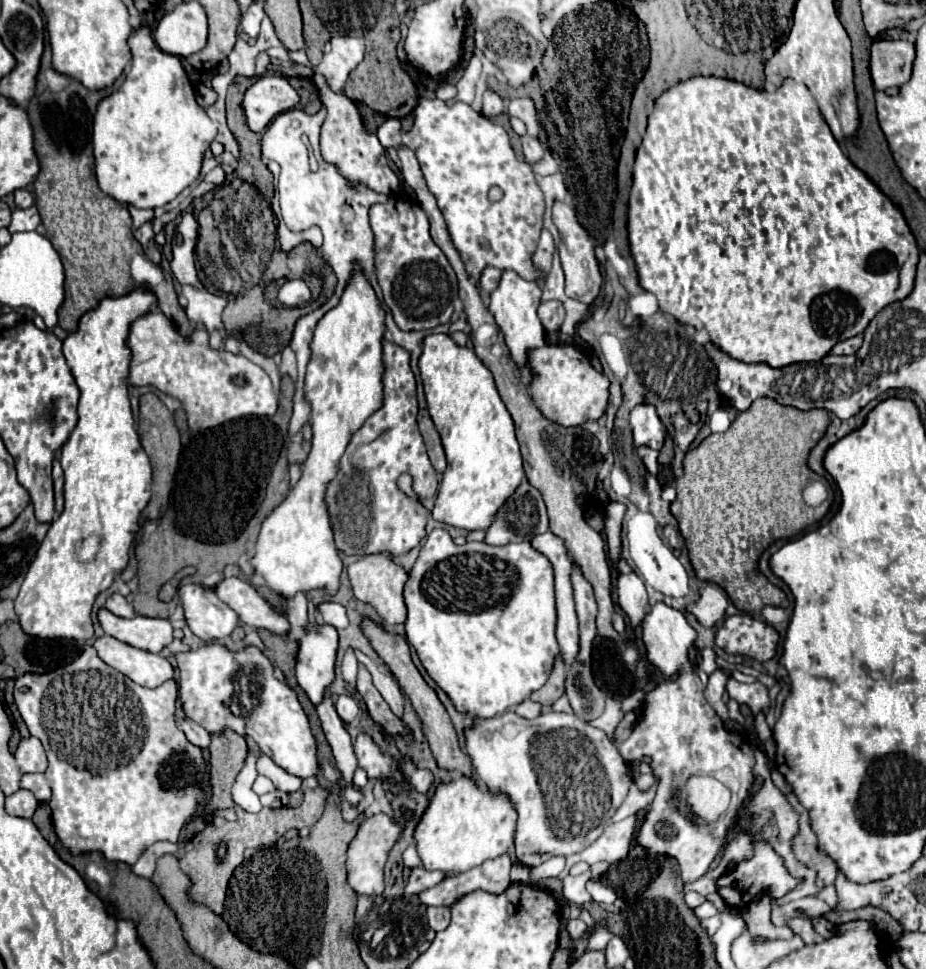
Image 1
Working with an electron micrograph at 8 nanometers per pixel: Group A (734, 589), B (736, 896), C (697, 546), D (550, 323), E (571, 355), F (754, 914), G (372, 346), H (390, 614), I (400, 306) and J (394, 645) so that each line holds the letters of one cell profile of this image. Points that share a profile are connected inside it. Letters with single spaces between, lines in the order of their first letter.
A C
B
D
E
F
G
H
I
J

